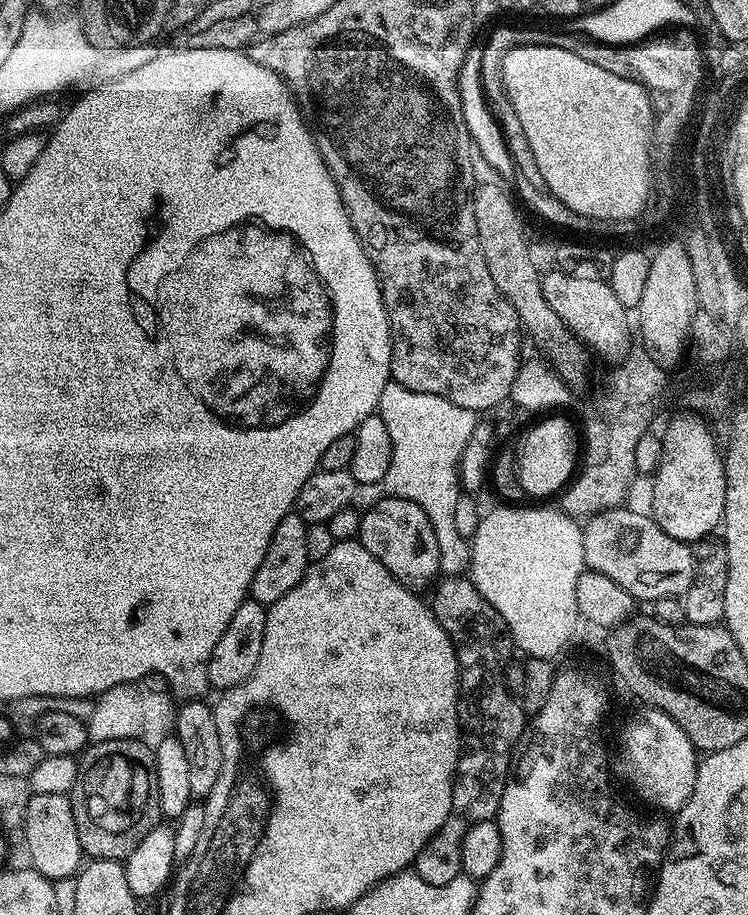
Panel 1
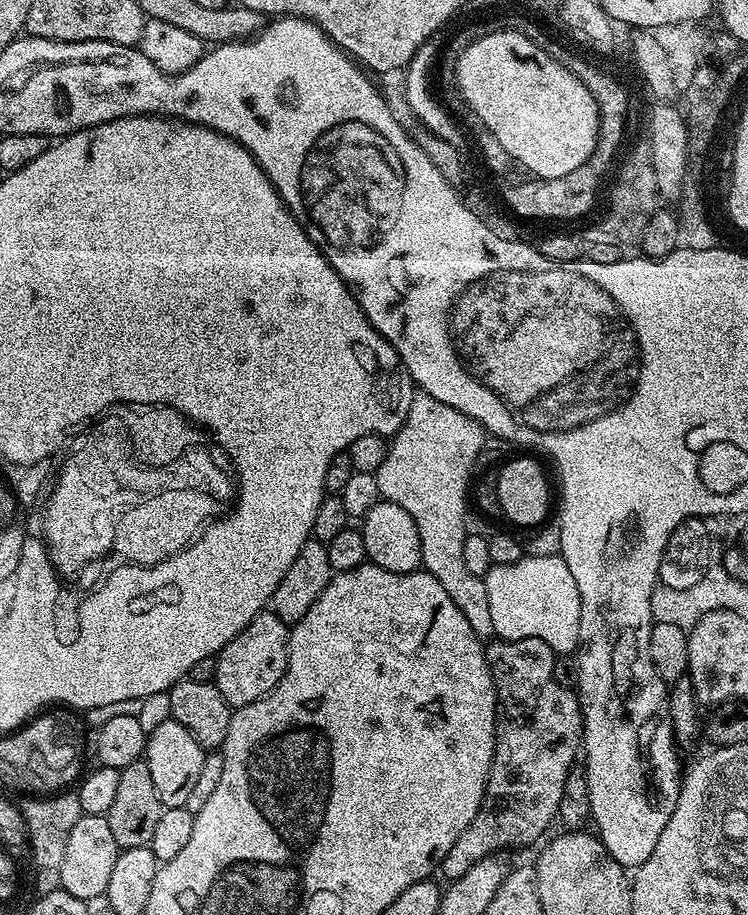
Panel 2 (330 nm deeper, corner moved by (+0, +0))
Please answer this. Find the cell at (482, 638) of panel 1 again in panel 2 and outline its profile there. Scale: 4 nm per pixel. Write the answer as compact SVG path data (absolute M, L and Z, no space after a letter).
M496 638L492 642L492 645L490 643L487 645L486 655L488 657L488 669L492 675L494 690L496 691L496 745L494 746L494 758L490 766L488 785L484 791L480 809L478 814L474 814L474 822L470 822L470 826L466 826L466 830L462 830L458 842L454 842L454 846L450 846L450 854L446 854L446 858L440 863L439 871L441 873L444 872L445 881L448 882L462 878L462 874L466 874L466 870L470 870L470 866L482 862L482 858L503 853L503 848L520 848L523 844L534 843L551 826L552 820L554 824L560 811L562 790L566 784L566 778L572 767L577 763L578 753L582 748L584 715L580 712L580 698L573 689L562 686L554 678L554 662L556 661L557 653L553 652L550 646L546 646L546 642L542 642L542 638L518 638L517 640Z

